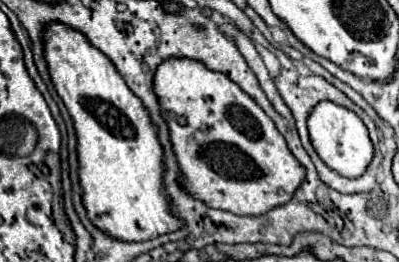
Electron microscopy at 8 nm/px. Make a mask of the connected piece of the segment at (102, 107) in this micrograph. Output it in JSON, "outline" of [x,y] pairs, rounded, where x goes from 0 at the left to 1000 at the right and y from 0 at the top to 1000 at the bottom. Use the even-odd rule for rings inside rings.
{"outline":[[[123,92],[113,115],[113,229],[123,244],[128,305],[158,374],[193,504],[193,595],[198,595],[198,687],[208,718],[208,779],[228,847],[263,893],[293,916],[378,916],[419,885],[439,885],[459,863],[454,832],[429,809],[429,763],[414,748],[409,664],[409,557],[398,550],[393,489],[378,466],[368,412],[323,344],[308,290],[283,260],[283,237],[233,183],[213,137],[178,115],[163,92]]]}

